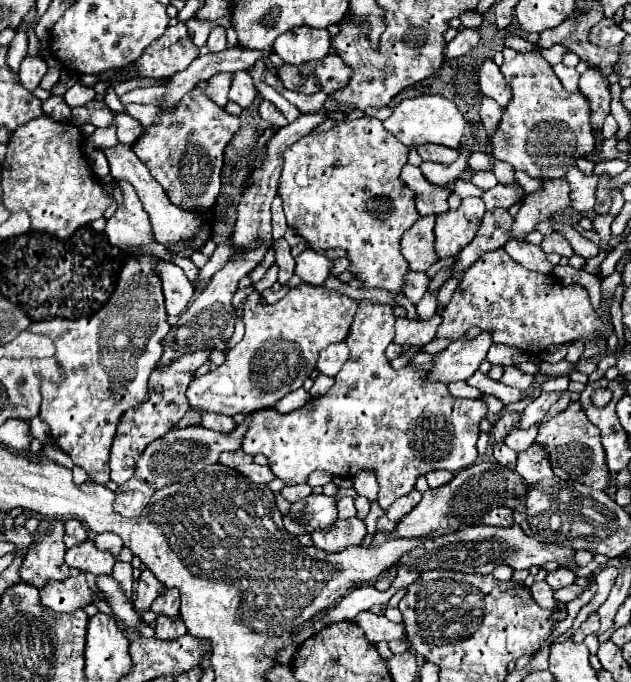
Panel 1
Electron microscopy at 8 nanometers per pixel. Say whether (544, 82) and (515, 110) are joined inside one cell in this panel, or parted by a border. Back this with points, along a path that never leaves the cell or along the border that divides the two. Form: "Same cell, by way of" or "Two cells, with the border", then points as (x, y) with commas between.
Same cell, by way of (531, 100)

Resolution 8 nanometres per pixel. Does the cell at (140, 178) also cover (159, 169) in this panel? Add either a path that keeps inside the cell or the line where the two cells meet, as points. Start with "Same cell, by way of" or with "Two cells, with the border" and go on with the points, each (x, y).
Two cells, with the border (133, 145), (137, 158), (140, 158), (140, 161), (148, 167), (150, 175), (158, 183), (162, 184), (170, 201), (178, 204)

